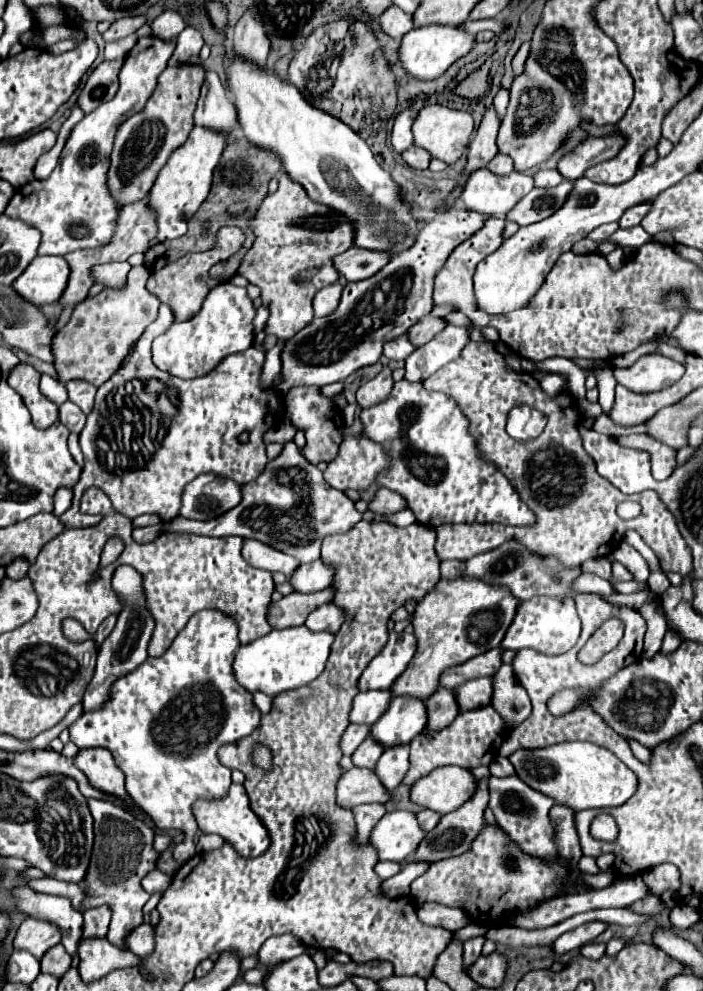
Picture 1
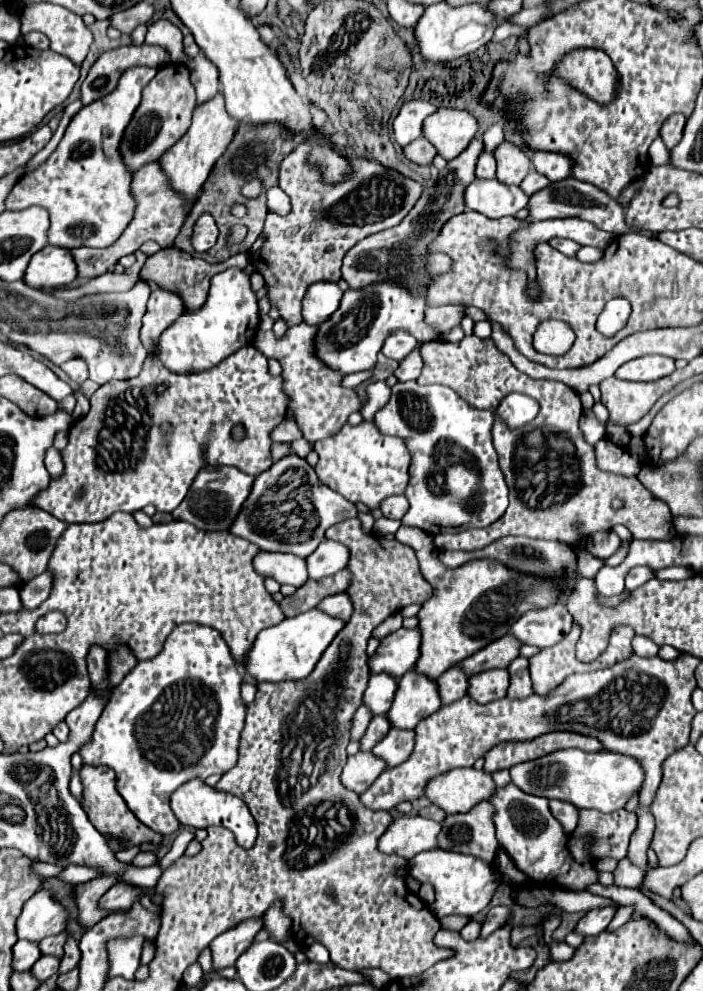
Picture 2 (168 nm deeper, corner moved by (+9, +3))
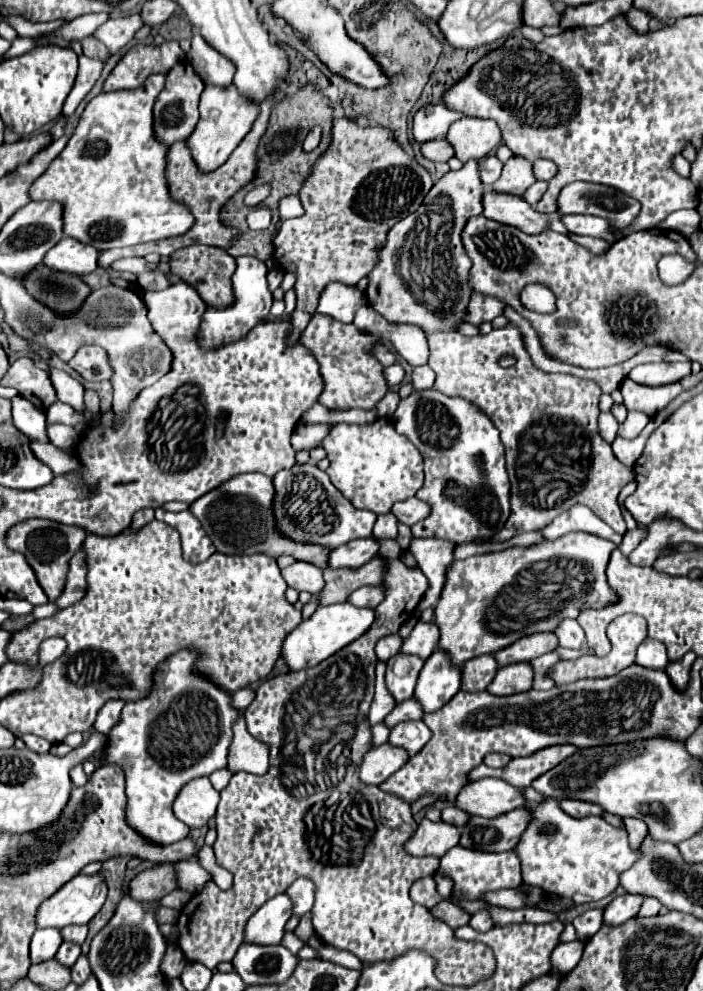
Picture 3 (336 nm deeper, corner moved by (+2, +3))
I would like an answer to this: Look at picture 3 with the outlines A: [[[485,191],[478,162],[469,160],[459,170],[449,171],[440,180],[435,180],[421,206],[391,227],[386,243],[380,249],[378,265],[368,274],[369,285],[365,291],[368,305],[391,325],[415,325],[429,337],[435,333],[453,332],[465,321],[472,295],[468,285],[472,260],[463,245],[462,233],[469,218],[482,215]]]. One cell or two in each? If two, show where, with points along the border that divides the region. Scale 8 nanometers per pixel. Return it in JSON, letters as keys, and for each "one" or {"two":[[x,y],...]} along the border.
{"A":"one"}

